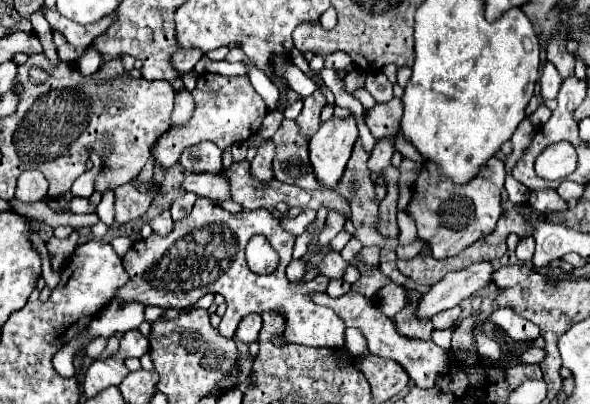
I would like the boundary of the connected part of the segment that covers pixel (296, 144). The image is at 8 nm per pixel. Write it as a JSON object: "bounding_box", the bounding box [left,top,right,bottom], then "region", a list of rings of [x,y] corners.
{"bounding_box":[274,120,324,190],"region":[[[282,120],[282,126],[274,134],[276,158],[274,158],[274,176],[280,182],[300,186],[304,190],[324,190],[318,182],[308,150],[308,136],[300,132],[300,126],[294,120]]]}

